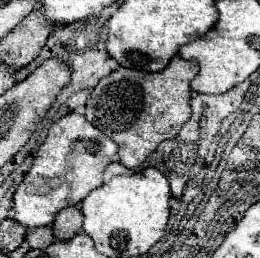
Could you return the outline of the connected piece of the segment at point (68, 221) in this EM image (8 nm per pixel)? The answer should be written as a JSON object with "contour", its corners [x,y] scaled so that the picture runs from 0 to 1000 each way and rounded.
{"contour":[[[246,806],[200,860],[200,899],[215,930],[269,930],[315,884],[315,822],[300,806]]]}

